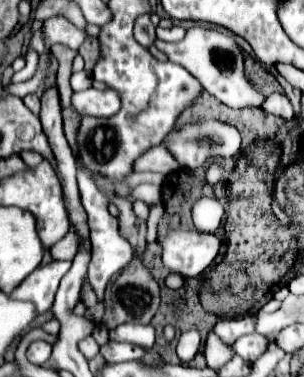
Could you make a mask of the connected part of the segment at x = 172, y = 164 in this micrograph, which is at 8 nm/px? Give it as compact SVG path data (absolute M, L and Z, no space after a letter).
M163 145L151 147L149 151L145 151L145 155L137 157L137 163L133 163L135 173L139 173L139 171L157 171L161 175L169 175L177 169L179 169L179 165L177 165L175 157Z

